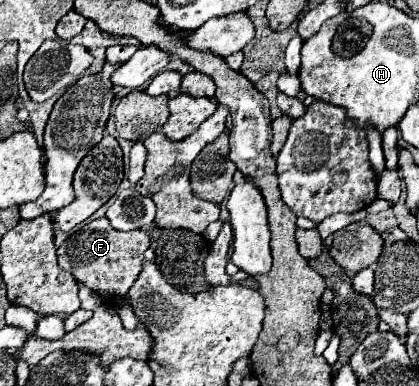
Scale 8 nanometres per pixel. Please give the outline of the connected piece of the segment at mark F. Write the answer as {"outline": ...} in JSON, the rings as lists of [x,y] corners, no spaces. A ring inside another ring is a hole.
{"outline":[[[104,216],[80,226],[58,248],[58,266],[70,270],[80,284],[98,292],[102,298],[108,296],[124,298],[142,270],[144,252],[148,248],[150,248],[150,236],[144,230],[130,230],[130,232],[114,230],[108,218]]]}

